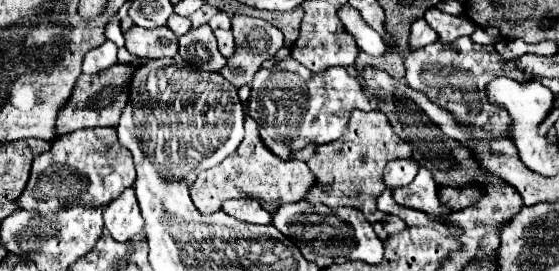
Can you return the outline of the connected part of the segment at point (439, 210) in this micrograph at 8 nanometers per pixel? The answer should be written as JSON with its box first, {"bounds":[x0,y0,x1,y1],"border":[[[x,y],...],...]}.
{"bounds":[391,166,463,237],"border":[[[420,166],[417,177],[409,185],[391,189],[391,193],[397,205],[423,211],[431,215],[435,221],[443,223],[451,235],[455,237],[463,235],[463,229],[455,227],[449,221],[449,215],[453,213],[453,209],[445,201],[439,199],[439,187],[437,187],[433,174],[426,167]]]}

